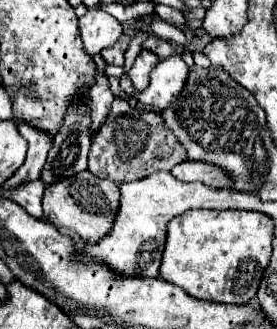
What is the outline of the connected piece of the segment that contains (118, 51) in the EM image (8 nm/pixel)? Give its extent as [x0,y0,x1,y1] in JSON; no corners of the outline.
[101,33,131,65]

